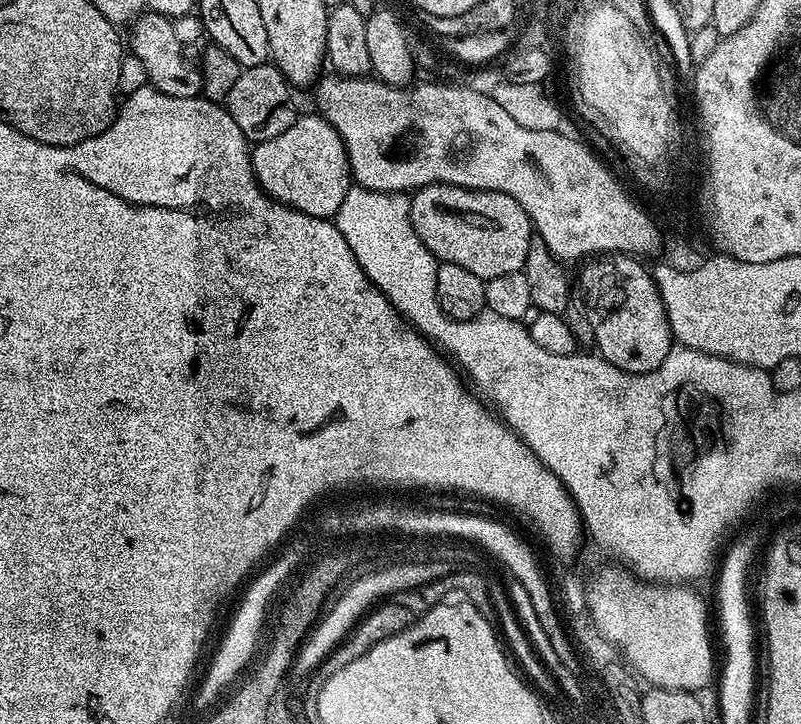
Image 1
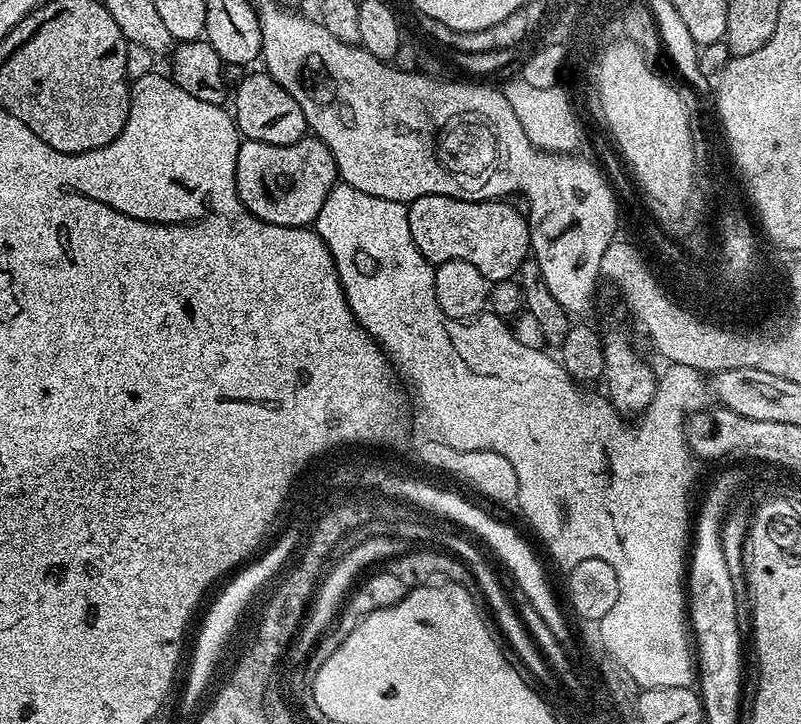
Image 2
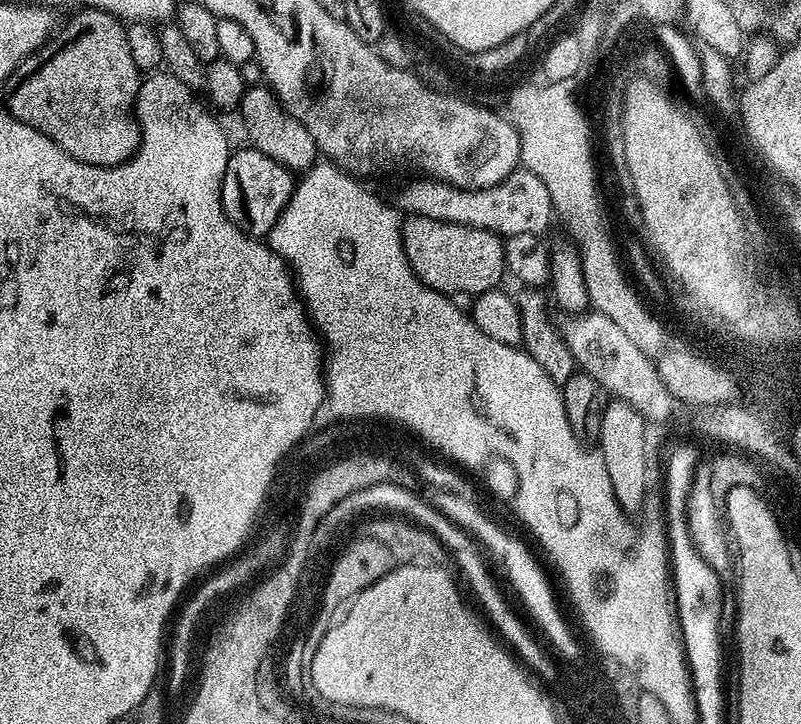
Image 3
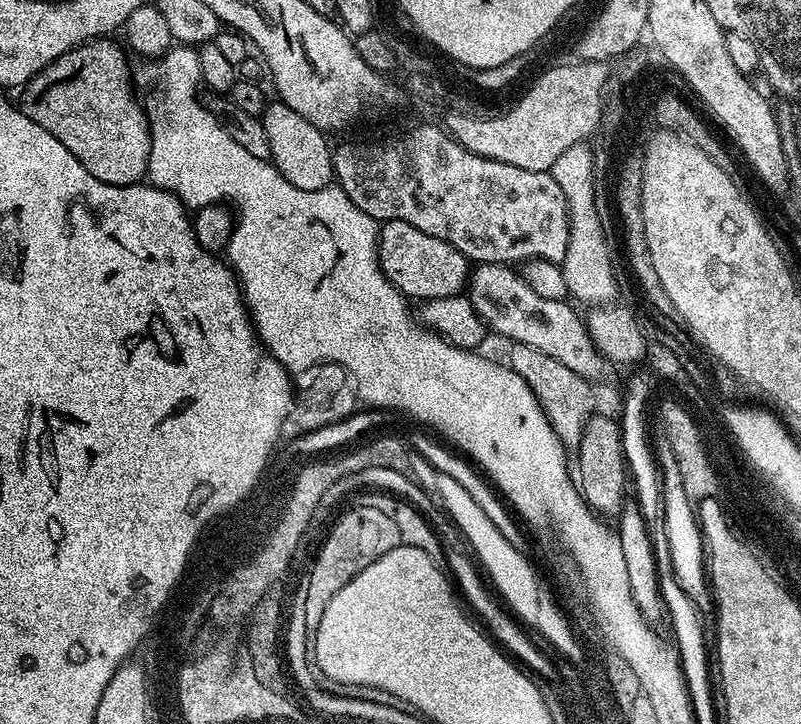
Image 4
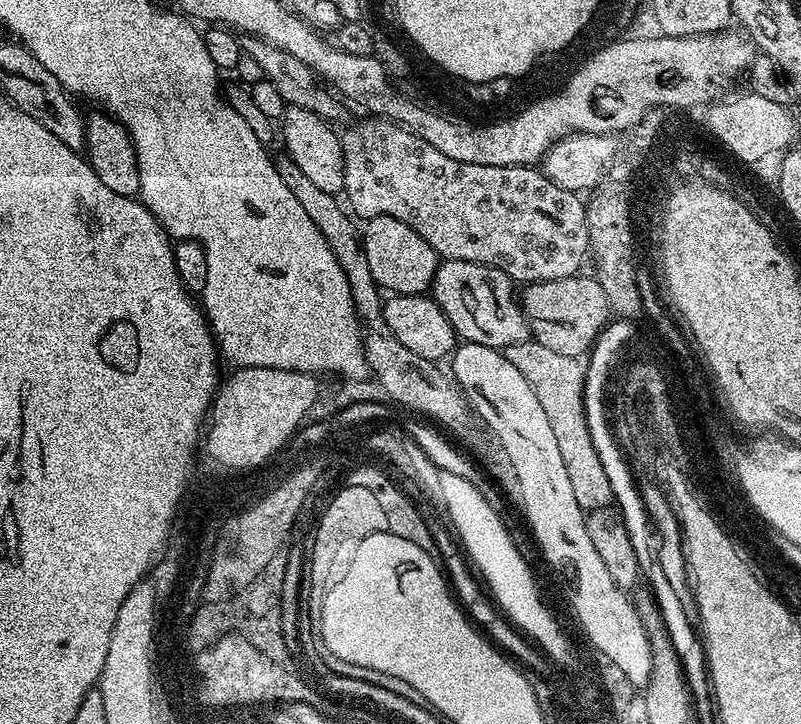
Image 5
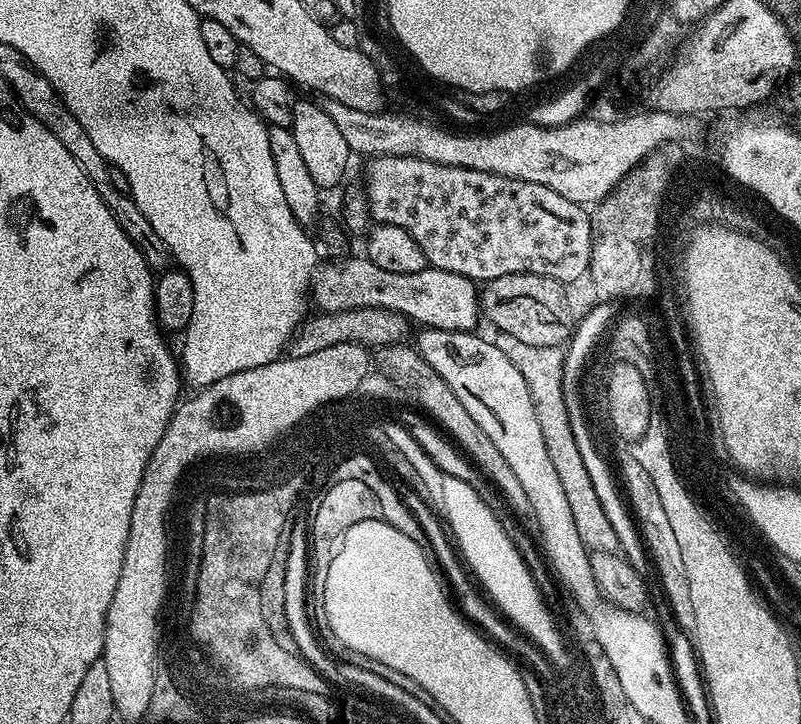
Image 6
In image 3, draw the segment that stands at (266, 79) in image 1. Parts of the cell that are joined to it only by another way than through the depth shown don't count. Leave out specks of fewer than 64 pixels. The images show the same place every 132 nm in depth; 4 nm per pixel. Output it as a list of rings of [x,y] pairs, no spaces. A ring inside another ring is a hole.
[[[268,86],[249,87],[244,93],[238,109],[238,115],[244,119],[244,128],[248,131],[251,147],[262,154],[274,158],[282,166],[293,170],[307,170],[317,163],[318,149],[310,130],[298,122],[288,109],[276,99],[275,92]]]

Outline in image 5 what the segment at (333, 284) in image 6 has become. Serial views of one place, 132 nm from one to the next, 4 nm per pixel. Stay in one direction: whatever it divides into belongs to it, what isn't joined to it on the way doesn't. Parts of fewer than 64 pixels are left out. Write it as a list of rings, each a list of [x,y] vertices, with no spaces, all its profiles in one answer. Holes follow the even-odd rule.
[[[445,260],[436,269],[430,295],[446,314],[457,337],[469,344],[481,344],[503,350],[514,342],[529,339],[528,319],[524,317],[514,281],[502,270],[488,264]]]

